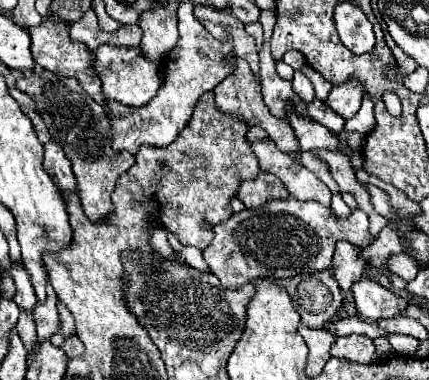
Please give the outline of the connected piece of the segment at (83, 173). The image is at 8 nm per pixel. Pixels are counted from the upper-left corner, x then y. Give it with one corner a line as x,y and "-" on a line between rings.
34,70
32,74
22,76
18,88
34,98
38,114
48,126
52,140
62,146
66,158
72,162
84,214
94,224
102,222
102,218
108,218
114,210
110,194
116,186
118,176
134,164
134,156
130,156
128,152
116,152
112,148
112,126
106,110
98,106
82,90
82,86
74,82
74,78
58,78
58,74
50,74
46,70

